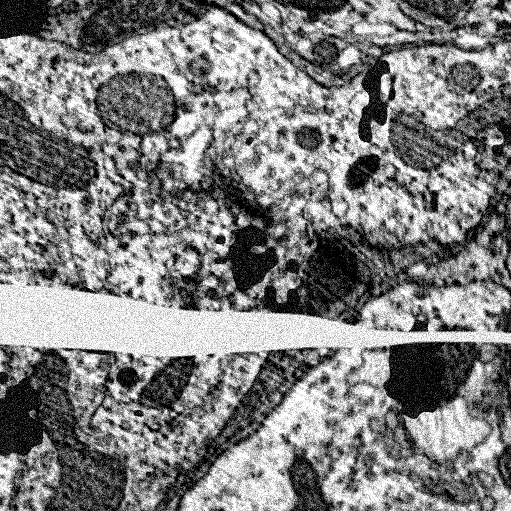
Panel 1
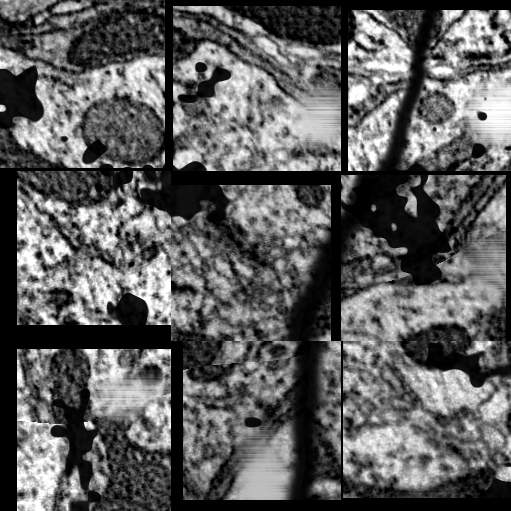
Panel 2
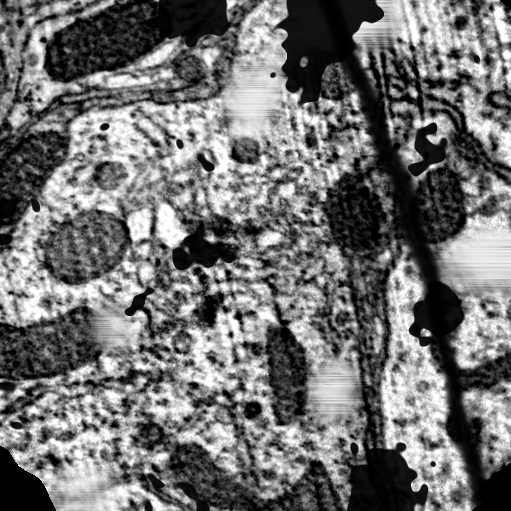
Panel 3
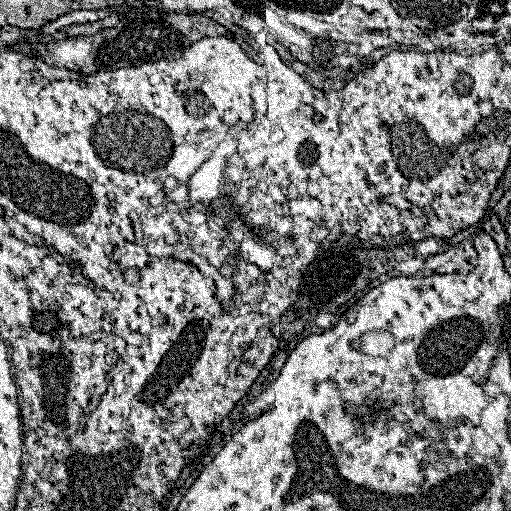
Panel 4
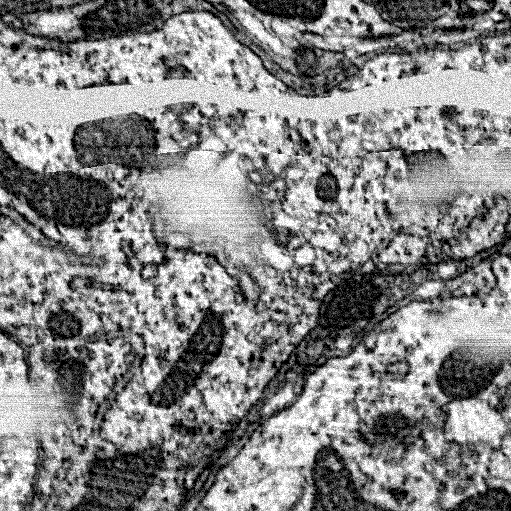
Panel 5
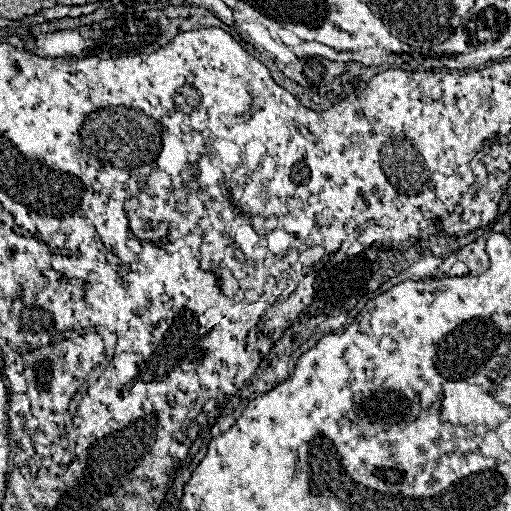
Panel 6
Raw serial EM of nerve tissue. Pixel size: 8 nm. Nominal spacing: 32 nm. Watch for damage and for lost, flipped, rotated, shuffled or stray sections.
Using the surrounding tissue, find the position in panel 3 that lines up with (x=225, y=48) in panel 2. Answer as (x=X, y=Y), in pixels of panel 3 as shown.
(x=94, y=113)

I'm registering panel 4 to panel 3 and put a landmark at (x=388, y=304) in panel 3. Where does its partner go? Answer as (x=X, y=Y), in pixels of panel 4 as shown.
(x=292, y=359)

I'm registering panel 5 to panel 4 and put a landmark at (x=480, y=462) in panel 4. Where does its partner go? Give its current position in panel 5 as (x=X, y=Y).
(x=499, y=486)

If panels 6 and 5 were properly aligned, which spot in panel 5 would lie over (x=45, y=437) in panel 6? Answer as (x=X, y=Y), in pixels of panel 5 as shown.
(x=73, y=442)

